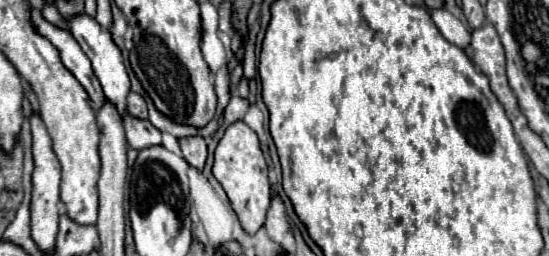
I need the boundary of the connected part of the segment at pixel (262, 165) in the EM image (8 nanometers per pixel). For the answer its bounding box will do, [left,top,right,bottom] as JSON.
[212,121,270,235]

